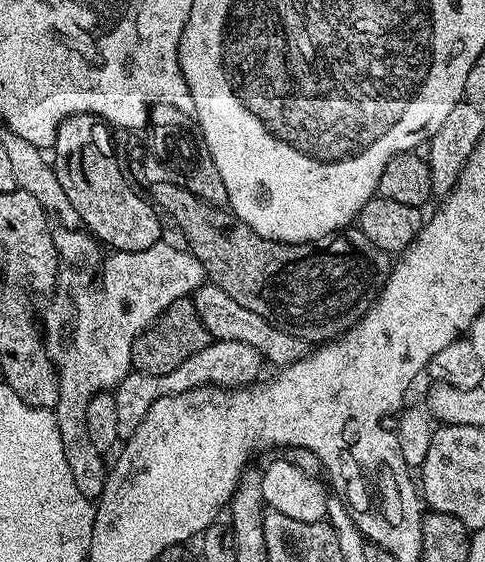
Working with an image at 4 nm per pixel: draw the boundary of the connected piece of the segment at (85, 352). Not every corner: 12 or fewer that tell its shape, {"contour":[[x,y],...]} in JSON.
{"contour":[[168,241],[113,251],[101,287],[58,286],[43,342],[83,497],[107,474],[88,402],[133,365],[133,340],[207,273]]}

